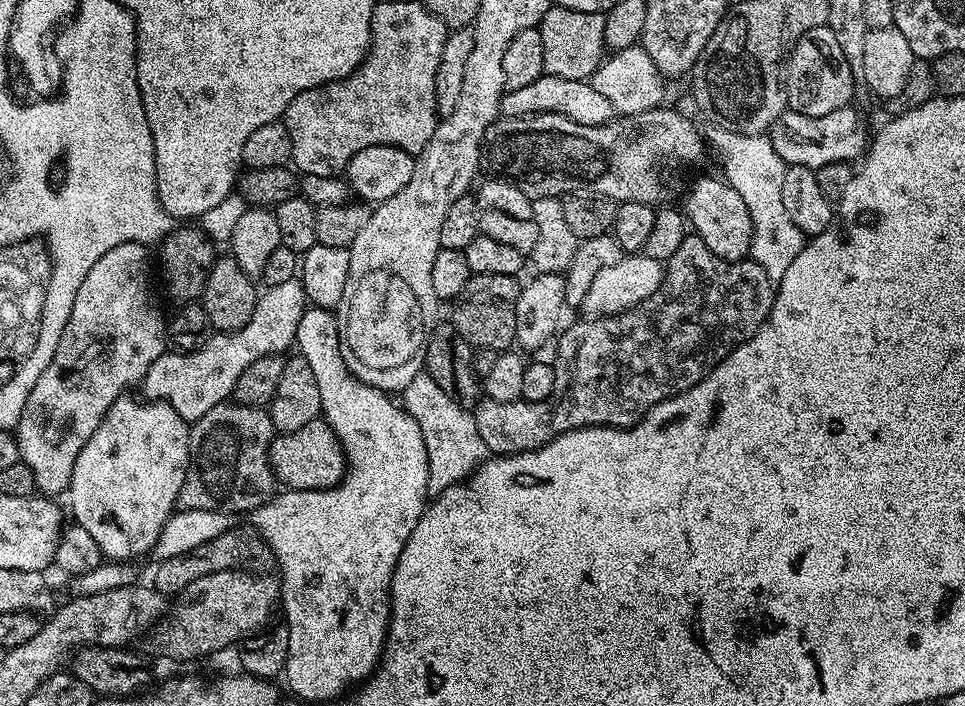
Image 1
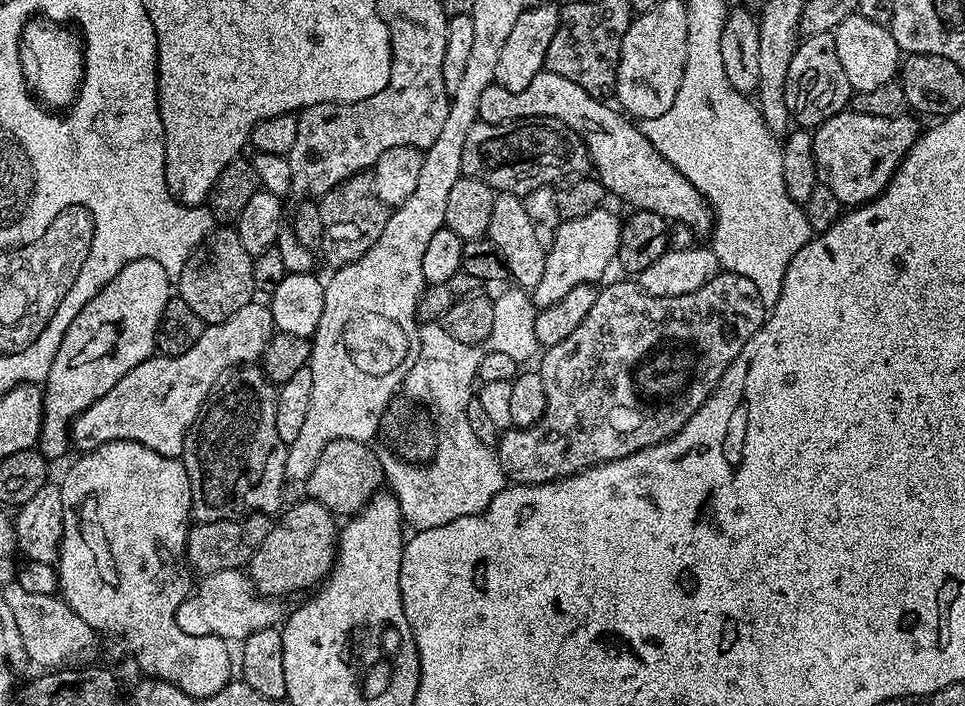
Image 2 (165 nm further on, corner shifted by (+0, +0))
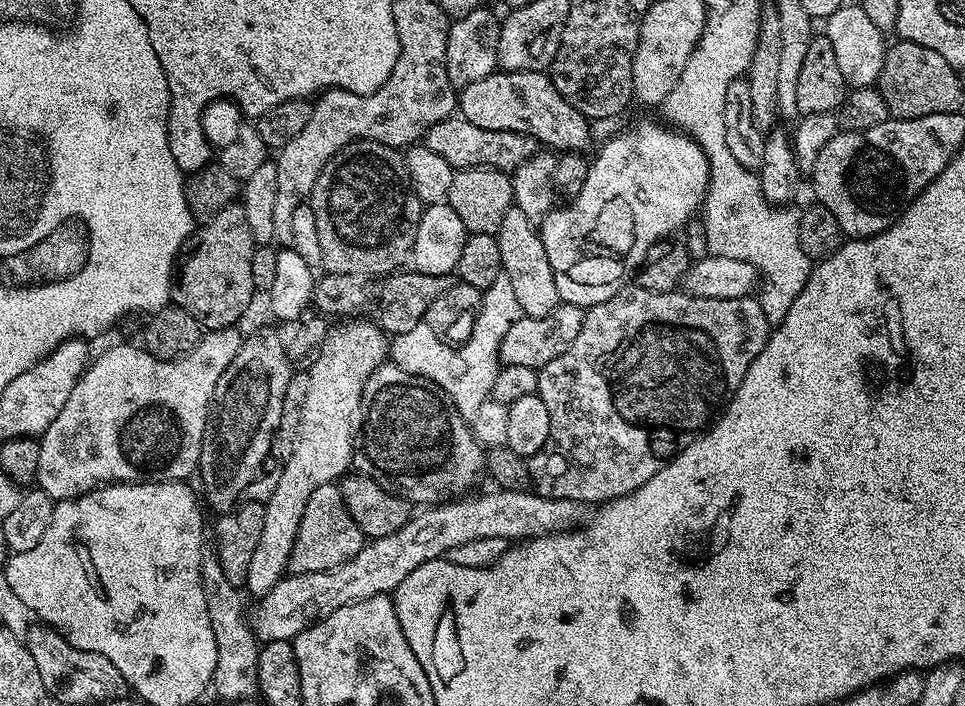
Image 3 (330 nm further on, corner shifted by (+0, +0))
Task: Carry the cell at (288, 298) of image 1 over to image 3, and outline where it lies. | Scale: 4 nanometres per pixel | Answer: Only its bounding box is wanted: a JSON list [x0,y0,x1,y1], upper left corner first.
[39,327,242,502]

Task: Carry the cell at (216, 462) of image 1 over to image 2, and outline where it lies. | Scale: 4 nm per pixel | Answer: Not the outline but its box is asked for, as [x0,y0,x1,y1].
[182,363,288,524]

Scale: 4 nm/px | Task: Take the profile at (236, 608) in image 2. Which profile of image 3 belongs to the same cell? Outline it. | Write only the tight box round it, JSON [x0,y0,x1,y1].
[250,490,586,642]

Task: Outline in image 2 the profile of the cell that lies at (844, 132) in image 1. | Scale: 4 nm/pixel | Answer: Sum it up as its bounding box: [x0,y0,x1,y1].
[812,110,922,206]

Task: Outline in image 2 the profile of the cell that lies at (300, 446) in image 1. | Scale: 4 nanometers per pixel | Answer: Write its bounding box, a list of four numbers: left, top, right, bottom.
[306,438,386,518]

